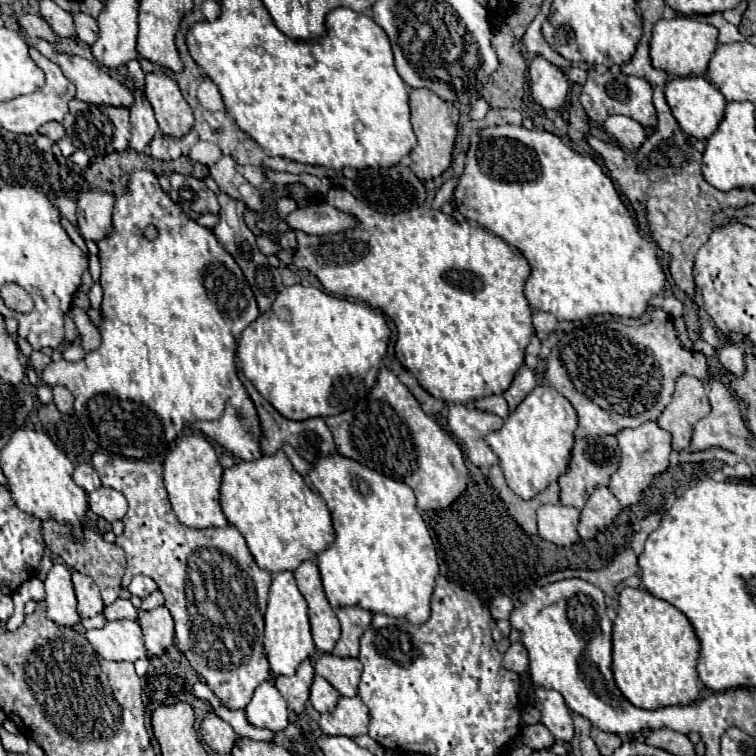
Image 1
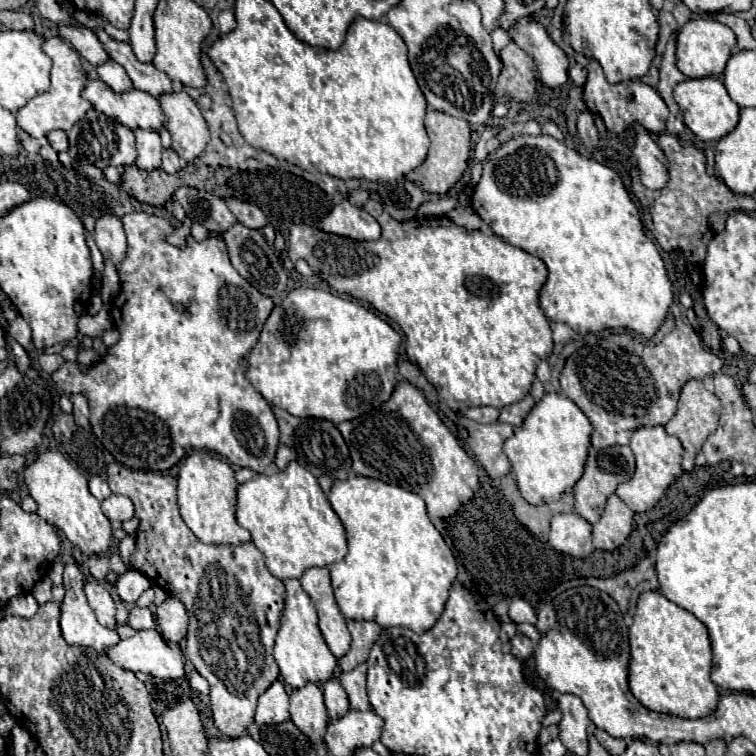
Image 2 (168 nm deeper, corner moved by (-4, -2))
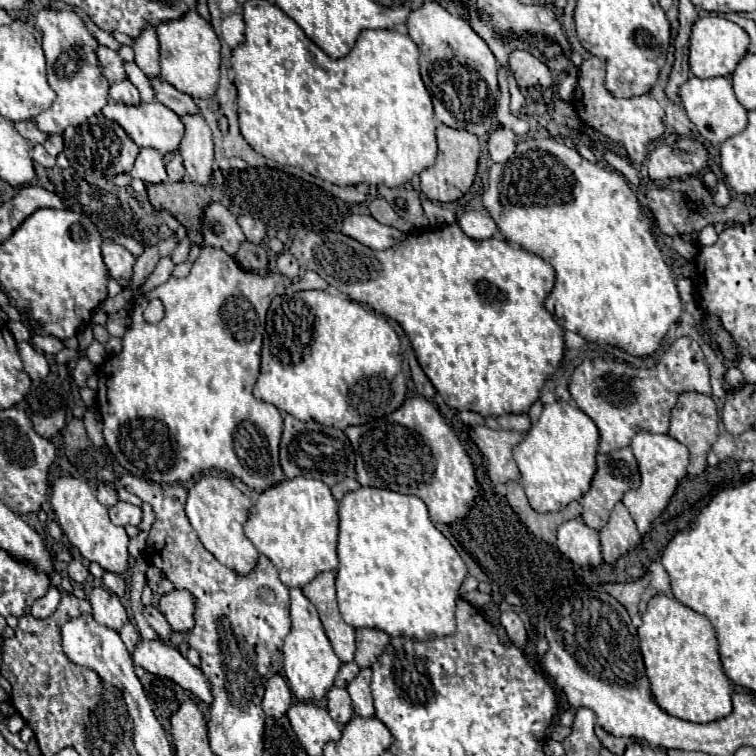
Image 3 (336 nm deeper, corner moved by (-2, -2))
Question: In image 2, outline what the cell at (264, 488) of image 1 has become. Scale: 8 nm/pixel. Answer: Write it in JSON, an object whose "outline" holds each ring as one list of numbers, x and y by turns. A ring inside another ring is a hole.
{"outline":[[290,461,286,469,274,475,256,475,250,481,238,485,238,503,236,503,236,519,238,523,250,531,252,543,264,553,268,571,278,579,300,579,302,573,310,567,328,567,340,561,346,555,346,535,344,525,330,507,324,491,320,489,316,477,300,467,296,461]]}

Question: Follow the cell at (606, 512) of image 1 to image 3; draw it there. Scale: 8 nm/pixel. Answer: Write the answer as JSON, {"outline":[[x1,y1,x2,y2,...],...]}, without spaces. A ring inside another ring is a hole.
{"outline":[[622,503,614,507,610,521,600,531,600,541,606,563,616,563,622,555,640,545,642,535,638,533,634,519,630,517,628,509]]}

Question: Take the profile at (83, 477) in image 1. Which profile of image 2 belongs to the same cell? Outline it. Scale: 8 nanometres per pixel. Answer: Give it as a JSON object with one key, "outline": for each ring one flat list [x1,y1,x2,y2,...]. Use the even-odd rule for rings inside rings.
{"outline":[[94,475,94,477,90,477,90,479,88,479,88,487,90,487,90,493,92,493,98,501,102,501,102,499,106,499,106,497,112,495,112,491,110,491,104,475]]}

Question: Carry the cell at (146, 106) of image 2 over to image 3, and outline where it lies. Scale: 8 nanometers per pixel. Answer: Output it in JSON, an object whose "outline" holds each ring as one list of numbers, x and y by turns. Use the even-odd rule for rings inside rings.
{"outline":[[108,101,102,113,106,119,122,125,122,129,130,135,130,139,134,139,136,145,140,145,140,149,152,147,152,149,158,149,162,155,178,153,180,141,184,137,184,123,174,111,170,111,162,103,142,103,138,107,128,107,128,105,118,105,114,101]]}

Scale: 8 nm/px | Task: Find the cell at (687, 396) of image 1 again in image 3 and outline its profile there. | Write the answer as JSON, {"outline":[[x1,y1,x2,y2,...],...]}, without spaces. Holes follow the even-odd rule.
{"outline":[[682,393,678,397,676,407,672,409,668,435,672,435,674,439,678,439,688,447,690,451,688,475,700,475,706,469,706,453,710,451,712,443,718,439,718,411,712,397,700,393]]}

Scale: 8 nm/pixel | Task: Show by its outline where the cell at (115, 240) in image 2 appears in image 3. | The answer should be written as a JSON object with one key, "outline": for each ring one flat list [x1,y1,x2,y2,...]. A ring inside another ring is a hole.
{"outline":[[104,243,102,245,102,257,104,263,108,267,110,277,120,285,120,287,128,287,130,279,132,279,132,267,134,267,134,255,124,249,118,243]]}

